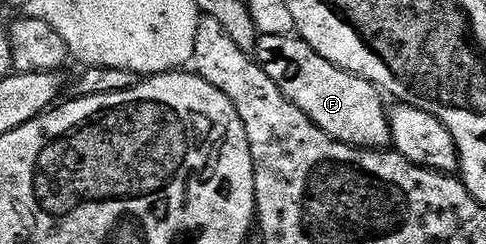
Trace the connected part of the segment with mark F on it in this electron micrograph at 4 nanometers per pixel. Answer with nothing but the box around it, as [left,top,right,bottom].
[254,34,391,150]

